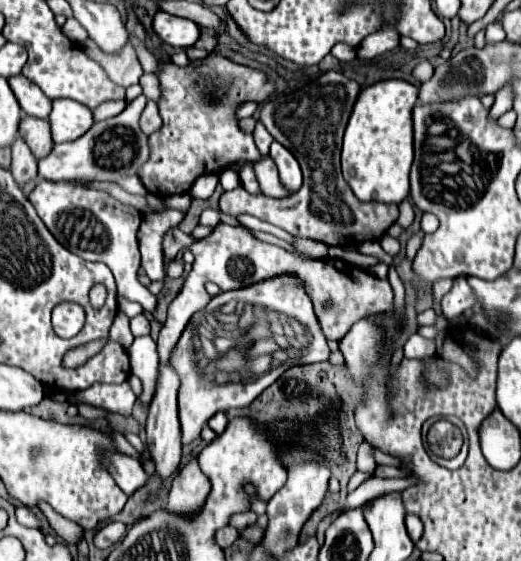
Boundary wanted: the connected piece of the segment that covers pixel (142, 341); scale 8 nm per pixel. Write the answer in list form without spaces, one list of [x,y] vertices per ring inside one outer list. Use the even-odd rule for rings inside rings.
[[[138,336],[128,348],[128,356],[130,356],[130,372],[142,380],[144,388],[138,400],[142,406],[148,406],[156,392],[156,378],[158,378],[156,342],[150,336]]]

